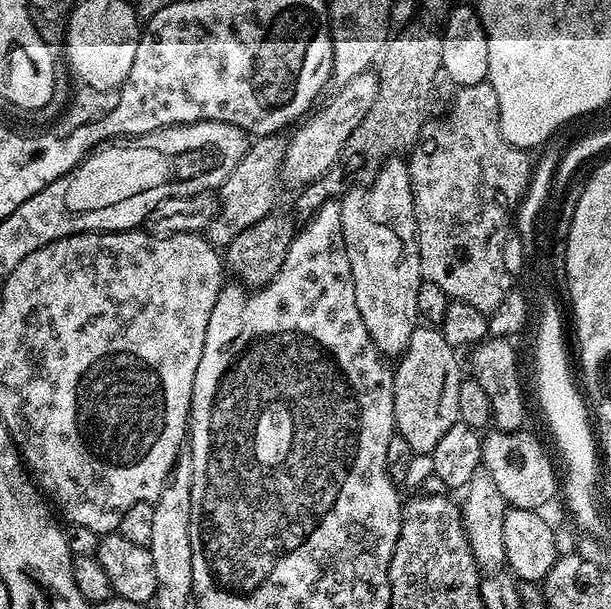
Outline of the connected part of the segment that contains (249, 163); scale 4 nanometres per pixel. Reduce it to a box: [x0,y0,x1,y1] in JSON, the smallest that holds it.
[206,134,286,249]

